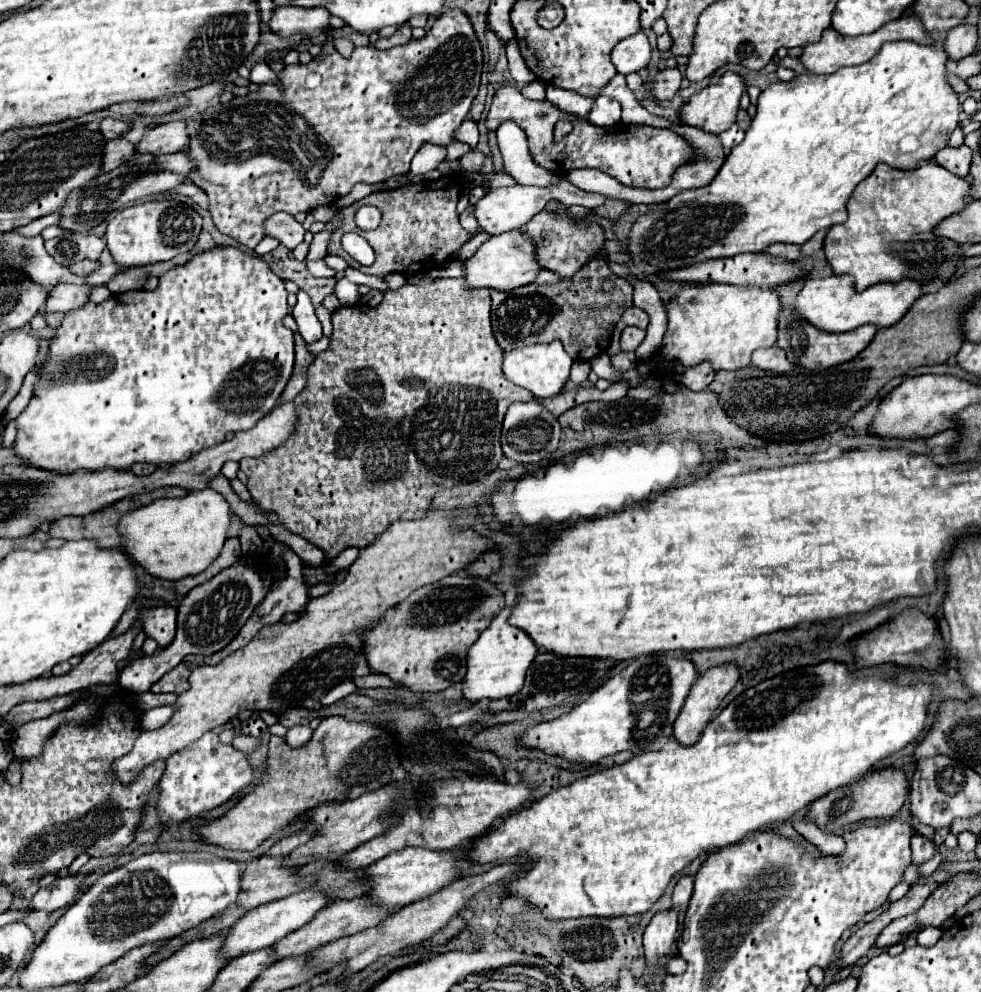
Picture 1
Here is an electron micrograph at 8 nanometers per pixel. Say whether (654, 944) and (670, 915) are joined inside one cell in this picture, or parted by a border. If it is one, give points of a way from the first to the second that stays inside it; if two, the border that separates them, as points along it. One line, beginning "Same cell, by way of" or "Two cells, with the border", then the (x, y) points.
Same cell, by way of (658, 937)

